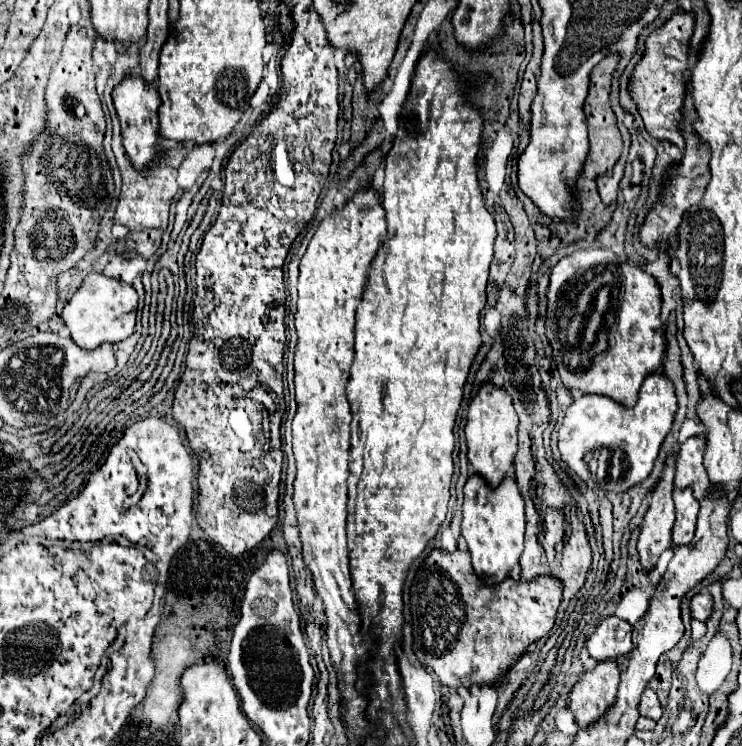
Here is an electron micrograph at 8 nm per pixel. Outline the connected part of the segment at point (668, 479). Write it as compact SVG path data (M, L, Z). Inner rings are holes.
M668 456L664 462L664 470L656 484L656 490L650 498L650 508L644 516L640 538L638 538L638 554L640 562L646 570L654 568L658 556L672 546L672 524L674 524L674 468L676 456Z

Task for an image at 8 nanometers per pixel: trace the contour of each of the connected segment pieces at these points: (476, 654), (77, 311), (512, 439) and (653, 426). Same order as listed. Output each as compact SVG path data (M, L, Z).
M432 550L424 564L418 568L412 588L412 626L414 626L414 654L424 666L430 666L440 678L442 686L448 688L472 688L472 686L494 686L502 680L504 672L520 658L530 644L546 636L558 614L562 602L562 584L552 576L538 576L532 582L504 580L496 586L486 586L474 572L468 552L456 550L454 554Z
M88 274L76 294L64 306L62 318L72 340L86 350L98 348L102 342L120 342L134 332L138 296L132 284L108 278L104 274Z
M484 384L476 398L470 404L468 410L468 422L466 422L466 442L468 442L468 460L478 476L484 478L484 482L490 488L500 486L500 482L506 478L508 470L514 464L514 456L518 450L518 416L512 408L512 398L502 388L496 388L494 384Z
M658 372L644 380L634 408L624 408L606 396L578 396L566 410L558 431L560 458L586 482L588 488L598 486L616 494L626 492L652 472L676 408L674 386Z

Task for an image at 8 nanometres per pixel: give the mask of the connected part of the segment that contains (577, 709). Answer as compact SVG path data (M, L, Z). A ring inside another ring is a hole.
M614 660L598 662L592 672L586 672L570 692L570 710L580 728L588 728L614 704L618 692L618 666Z

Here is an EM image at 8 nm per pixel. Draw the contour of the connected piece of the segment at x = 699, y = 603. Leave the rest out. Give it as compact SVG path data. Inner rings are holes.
M700 592L700 594L696 594L696 596L692 598L692 602L690 602L692 618L706 622L706 620L710 618L710 614L712 614L712 606L714 606L714 602L712 602L712 594L710 594L710 592Z

